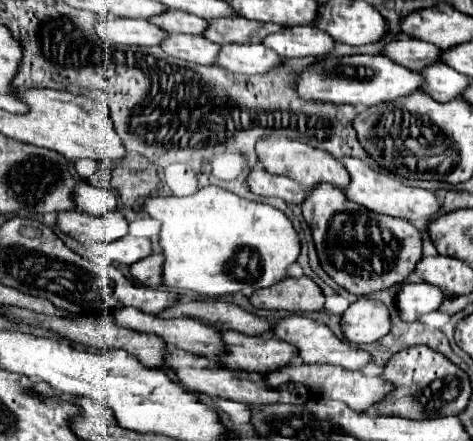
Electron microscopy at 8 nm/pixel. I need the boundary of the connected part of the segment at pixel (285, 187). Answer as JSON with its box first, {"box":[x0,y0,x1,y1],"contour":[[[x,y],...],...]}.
{"box":[248,166,308,204],"contour":[[[260,166],[252,168],[248,176],[248,186],[258,196],[276,196],[288,204],[302,204],[308,196],[308,192],[302,186],[298,186],[298,182],[284,176],[270,174]]]}

